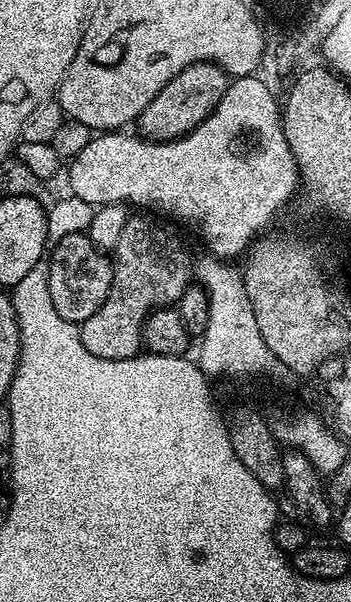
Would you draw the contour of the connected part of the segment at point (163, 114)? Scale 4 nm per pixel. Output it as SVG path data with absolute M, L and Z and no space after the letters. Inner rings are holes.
M200 61L179 71L179 75L175 75L175 79L171 79L171 83L167 83L167 87L163 87L155 99L151 99L149 106L137 118L135 125L141 128L138 129L140 136L155 142L186 137L191 130L199 127L199 123L203 123L203 119L213 114L219 99L229 92L230 84L229 74L211 61Z

